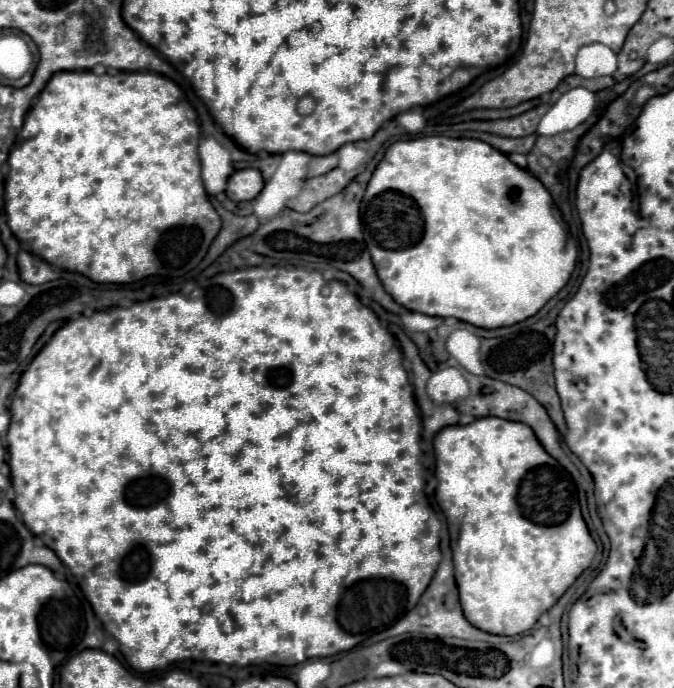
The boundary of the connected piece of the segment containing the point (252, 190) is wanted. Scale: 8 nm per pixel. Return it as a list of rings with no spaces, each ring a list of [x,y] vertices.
[[[240,169],[232,173],[232,177],[228,179],[226,195],[232,201],[250,201],[262,191],[262,187],[264,179],[258,169]]]

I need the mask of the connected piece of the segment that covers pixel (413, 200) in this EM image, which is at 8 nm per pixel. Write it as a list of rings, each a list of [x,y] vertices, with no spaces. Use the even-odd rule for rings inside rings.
[[[430,135],[430,137],[418,137],[410,141],[392,143],[372,173],[366,195],[362,199],[360,215],[362,215],[362,227],[364,227],[364,241],[376,265],[378,277],[384,283],[384,289],[394,297],[396,303],[416,313],[424,313],[430,317],[456,317],[460,321],[466,321],[470,325],[484,327],[484,329],[508,327],[536,315],[546,305],[546,301],[552,299],[568,283],[577,261],[577,248],[575,244],[569,243],[571,241],[566,241],[566,231],[554,217],[552,197],[544,189],[544,185],[530,171],[514,165],[508,159],[508,155],[504,155],[502,151],[494,149],[492,145],[480,139],[462,139],[462,137],[452,139],[452,137]]]

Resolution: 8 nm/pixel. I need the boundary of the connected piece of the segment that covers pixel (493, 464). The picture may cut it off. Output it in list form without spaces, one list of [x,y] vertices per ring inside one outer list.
[[[482,417],[476,419],[470,425],[452,425],[440,431],[434,439],[434,449],[436,449],[436,477],[438,477],[438,487],[436,487],[436,501],[440,509],[444,511],[445,518],[448,519],[450,527],[450,547],[454,553],[454,575],[456,575],[456,585],[460,591],[460,603],[464,609],[466,619],[474,625],[480,627],[482,631],[494,633],[494,635],[520,635],[528,629],[532,629],[538,621],[538,617],[548,611],[562,595],[564,591],[580,577],[584,569],[590,567],[594,555],[596,555],[596,543],[588,533],[588,527],[582,519],[578,497],[576,497],[576,487],[574,483],[564,483],[564,469],[560,469],[560,463],[552,459],[544,447],[540,447],[540,441],[532,435],[530,427],[524,427],[524,423],[514,423],[498,417]]]

